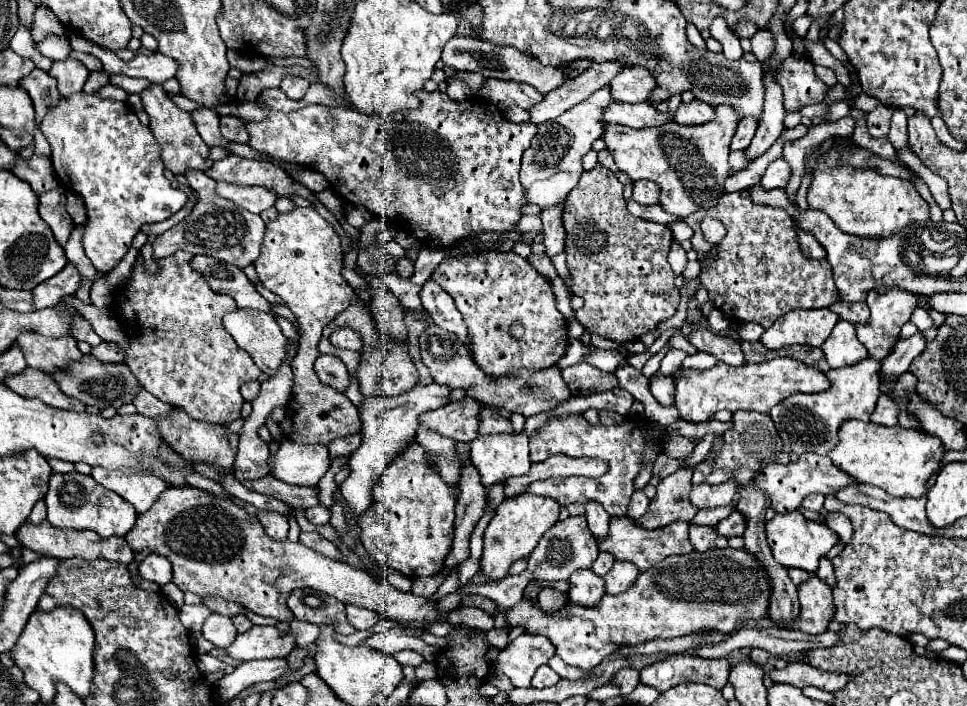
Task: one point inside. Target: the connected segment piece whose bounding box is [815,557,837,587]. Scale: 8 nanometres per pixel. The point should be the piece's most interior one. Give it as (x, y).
(825, 572)

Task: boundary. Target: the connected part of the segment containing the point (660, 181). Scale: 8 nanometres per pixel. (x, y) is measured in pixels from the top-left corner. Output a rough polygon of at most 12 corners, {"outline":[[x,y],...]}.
{"outline":[[739,117],[607,125],[619,171],[655,181],[663,211],[713,207]]}

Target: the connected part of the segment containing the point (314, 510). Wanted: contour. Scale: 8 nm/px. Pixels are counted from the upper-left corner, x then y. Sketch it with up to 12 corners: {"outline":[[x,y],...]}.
{"outline":[[315,505],[305,511],[313,525],[327,525],[331,519],[329,509]]}

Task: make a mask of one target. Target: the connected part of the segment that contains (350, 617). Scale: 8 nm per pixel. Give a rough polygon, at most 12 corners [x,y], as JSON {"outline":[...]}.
{"outline":[[347,605],[355,629],[371,629],[381,621],[373,609]]}

